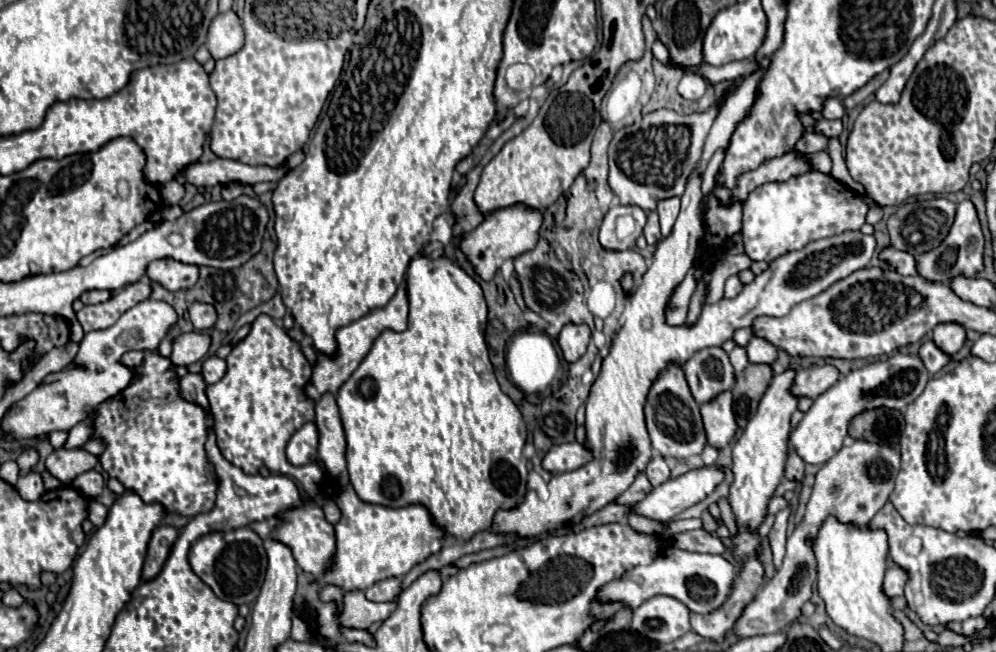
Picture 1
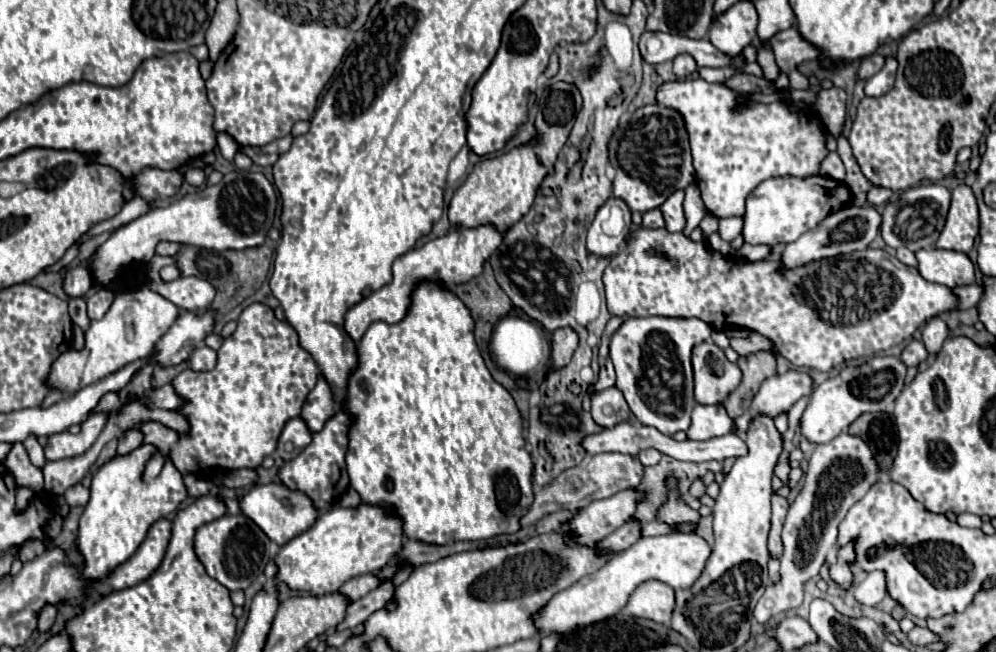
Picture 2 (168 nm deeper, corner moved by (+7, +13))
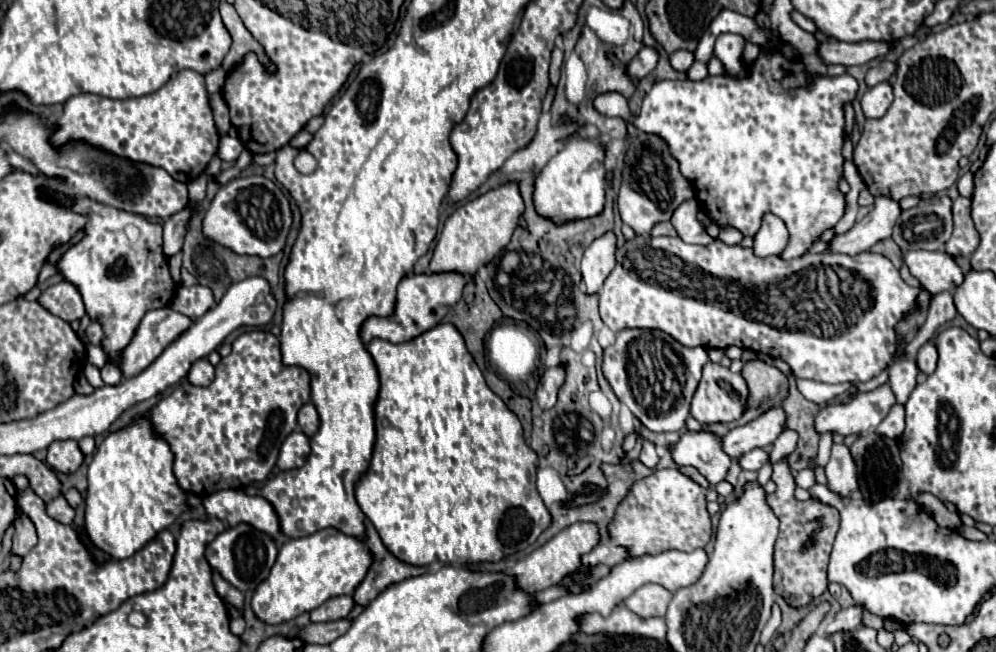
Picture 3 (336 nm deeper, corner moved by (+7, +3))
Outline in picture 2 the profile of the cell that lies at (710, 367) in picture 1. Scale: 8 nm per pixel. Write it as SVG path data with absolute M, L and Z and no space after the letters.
M701 342L693 348L695 400L699 404L721 404L739 386L741 370L729 362L719 346Z

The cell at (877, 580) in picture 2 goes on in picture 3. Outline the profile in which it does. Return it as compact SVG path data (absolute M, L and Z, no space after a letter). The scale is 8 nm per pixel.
M853 604L853 606L841 610L835 616L835 620L827 626L827 634L837 632L837 630L855 630L863 620L863 612L865 612L865 608L861 608L861 604Z

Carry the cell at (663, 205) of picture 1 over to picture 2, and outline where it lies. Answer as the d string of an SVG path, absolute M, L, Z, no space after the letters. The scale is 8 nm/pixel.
M677 190L677 194L671 194L665 202L665 206L661 206L665 224L669 232L683 232L685 228L685 212L683 212L683 198L685 192Z

